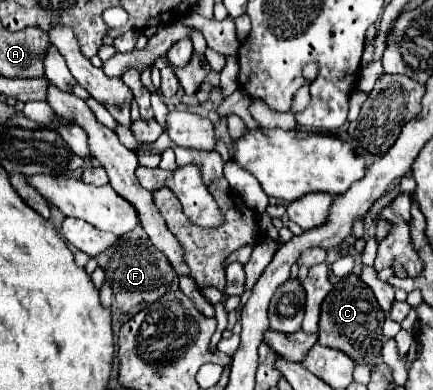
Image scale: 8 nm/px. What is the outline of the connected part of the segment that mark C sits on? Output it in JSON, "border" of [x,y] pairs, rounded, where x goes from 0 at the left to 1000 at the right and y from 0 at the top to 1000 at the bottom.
{"border":[[[813,700],[785,715],[758,751],[758,767],[748,767],[744,777],[734,879],[799,900],[799,910],[808,910],[822,931],[831,921],[850,921],[855,936],[868,936],[882,900],[882,833],[887,797],[868,777],[868,762],[845,736],[845,726]]]}

